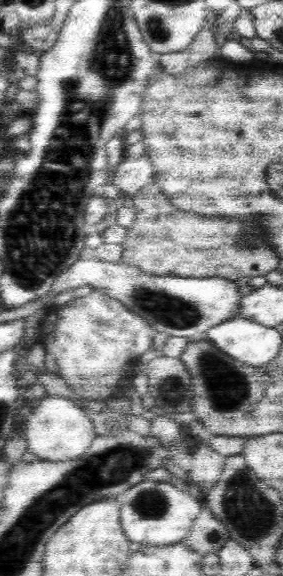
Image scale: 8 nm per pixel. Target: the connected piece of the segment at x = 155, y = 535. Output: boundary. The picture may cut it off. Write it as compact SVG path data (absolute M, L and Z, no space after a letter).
M141 481L125 491L120 500L120 523L125 536L133 543L145 546L164 546L183 541L205 508L202 499L193 496L186 486L175 481Z

